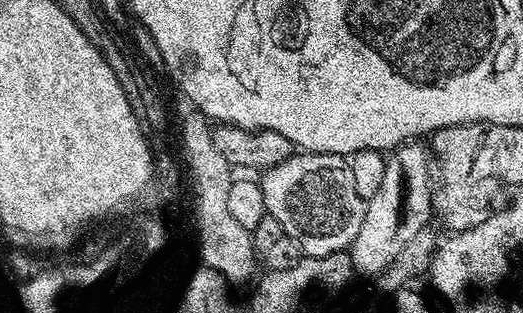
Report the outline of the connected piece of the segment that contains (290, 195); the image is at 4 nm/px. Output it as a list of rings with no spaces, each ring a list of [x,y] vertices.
[[[317,151],[293,153],[286,161],[276,163],[267,168],[259,176],[258,182],[266,197],[268,214],[278,219],[283,234],[293,239],[297,248],[305,255],[312,255],[316,261],[322,261],[335,251],[348,249],[362,229],[366,201],[358,197],[358,189],[354,189],[354,176],[350,174],[348,161],[342,155],[327,155]]]

